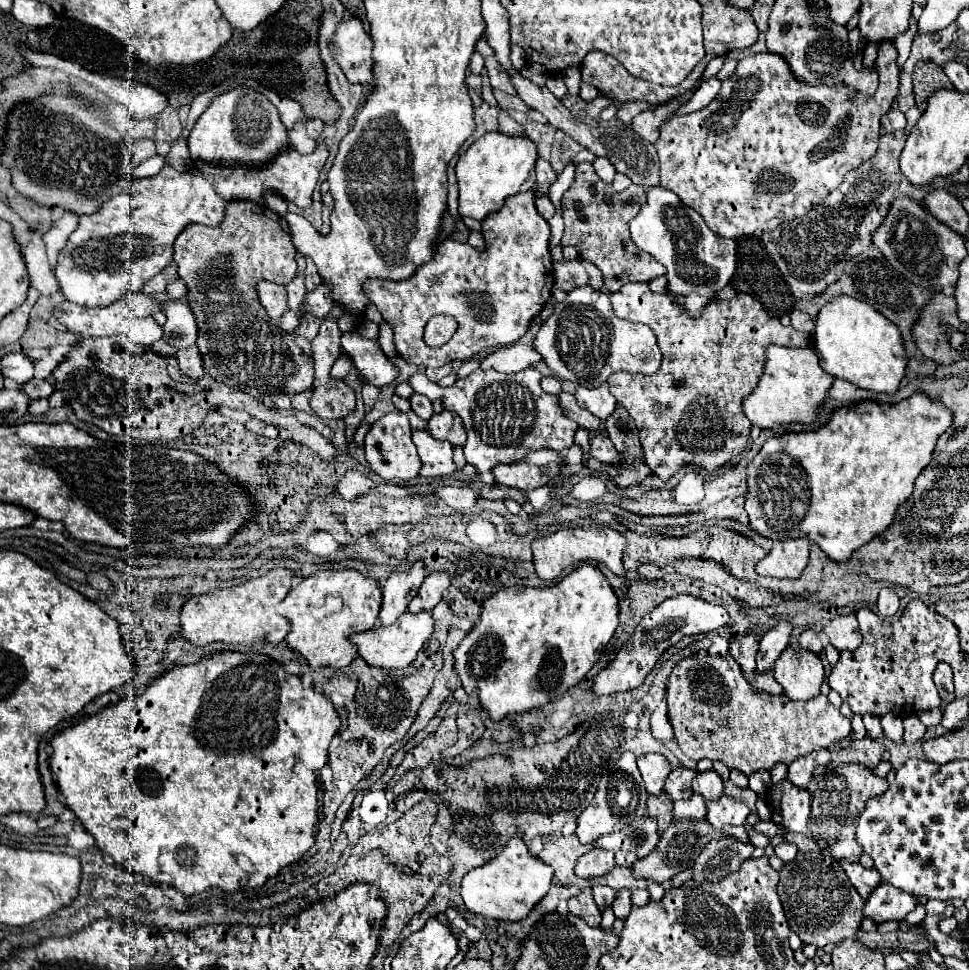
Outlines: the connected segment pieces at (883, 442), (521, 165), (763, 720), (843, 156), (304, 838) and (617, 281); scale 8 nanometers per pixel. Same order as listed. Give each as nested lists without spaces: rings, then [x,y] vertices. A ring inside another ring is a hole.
[[[915,392],[897,404],[865,400],[849,408],[837,408],[829,422],[817,430],[785,432],[769,438],[747,468],[749,490],[745,510],[749,514],[749,526],[771,540],[809,536],[831,560],[845,562],[853,550],[867,544],[893,522],[897,506],[913,494],[915,478],[931,462],[935,444],[951,426],[951,420],[953,412],[943,402]]]
[[[495,130],[495,132],[487,132],[479,140],[475,140],[467,148],[467,152],[459,156],[457,166],[455,166],[457,184],[459,184],[459,214],[471,216],[475,220],[483,220],[487,214],[499,210],[509,196],[531,190],[535,184],[535,162],[537,162],[537,158],[539,158],[537,144],[527,136],[525,138],[509,138],[509,134],[497,134],[497,130]]]
[[[699,652],[691,658],[683,658],[677,662],[667,682],[667,706],[669,706],[669,722],[675,732],[675,740],[685,756],[693,760],[709,758],[721,760],[727,768],[737,768],[747,776],[757,770],[771,770],[777,762],[793,762],[799,756],[805,756],[817,748],[829,748],[837,740],[845,738],[851,732],[851,722],[845,718],[839,708],[835,708],[827,696],[819,694],[817,698],[797,702],[787,698],[785,694],[771,696],[757,692],[739,670],[739,664],[727,656],[711,656],[707,652]]]
[[[883,42],[877,50],[879,88],[875,96],[863,98],[847,86],[807,86],[791,74],[791,66],[779,54],[763,52],[743,58],[737,70],[723,80],[719,98],[699,112],[677,114],[661,124],[661,136],[655,142],[661,164],[661,186],[673,190],[683,204],[695,208],[723,238],[751,236],[775,230],[779,224],[809,214],[835,190],[843,176],[875,156],[881,136],[879,118],[891,110],[899,94],[897,48]]]
[[[223,652],[201,658],[195,664],[175,666],[159,680],[155,680],[141,696],[109,704],[99,714],[61,730],[51,742],[53,754],[49,758],[49,766],[59,790],[65,796],[65,806],[77,814],[77,818],[83,822],[85,830],[93,834],[99,850],[105,856],[111,856],[115,862],[135,874],[149,876],[153,884],[167,882],[185,896],[205,892],[211,886],[217,886],[225,892],[235,892],[241,884],[265,884],[265,880],[273,876],[267,872],[279,872],[279,864],[293,864],[295,858],[299,860],[313,846],[319,822],[317,810],[321,808],[323,798],[319,772],[327,764],[327,748],[339,726],[339,714],[329,698],[325,694],[317,694],[313,686],[303,688],[301,678],[287,674],[283,670],[283,664],[275,662],[265,654]]]
[[[583,162],[575,170],[575,182],[561,198],[561,210],[565,220],[563,244],[571,244],[577,248],[579,258],[593,262],[605,280],[605,288],[609,292],[617,292],[627,282],[649,282],[661,274],[665,274],[665,266],[651,258],[651,254],[639,250],[635,242],[631,242],[629,220],[639,214],[645,206],[645,188],[631,184],[629,190],[615,194],[611,186],[603,184],[595,174],[593,166]]]

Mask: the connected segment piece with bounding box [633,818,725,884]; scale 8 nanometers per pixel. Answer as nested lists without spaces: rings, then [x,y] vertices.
[[[679,818],[679,820],[673,820],[669,824],[669,828],[661,834],[661,840],[659,844],[655,846],[655,850],[647,856],[647,858],[641,858],[639,862],[635,862],[633,866],[633,874],[637,878],[653,878],[655,882],[663,884],[667,880],[671,880],[675,874],[679,874],[681,870],[685,868],[691,868],[695,858],[699,856],[699,850],[703,850],[703,846],[711,840],[719,840],[723,838],[723,830],[715,830],[705,818],[703,820],[695,820],[695,818]]]

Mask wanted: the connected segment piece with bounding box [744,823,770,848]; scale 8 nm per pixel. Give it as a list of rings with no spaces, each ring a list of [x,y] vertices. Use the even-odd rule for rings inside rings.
[[[745,823],[744,828],[749,840],[755,847],[766,848],[770,844],[770,839],[766,835],[755,831],[753,826]]]

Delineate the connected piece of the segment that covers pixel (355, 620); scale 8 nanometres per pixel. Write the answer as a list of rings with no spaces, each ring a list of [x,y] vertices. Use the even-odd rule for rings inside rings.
[[[317,570],[297,584],[275,606],[277,626],[283,630],[289,624],[287,644],[301,654],[311,668],[319,666],[349,666],[357,658],[357,646],[349,642],[349,636],[359,630],[369,630],[379,618],[379,606],[383,604],[381,584],[359,570]]]

